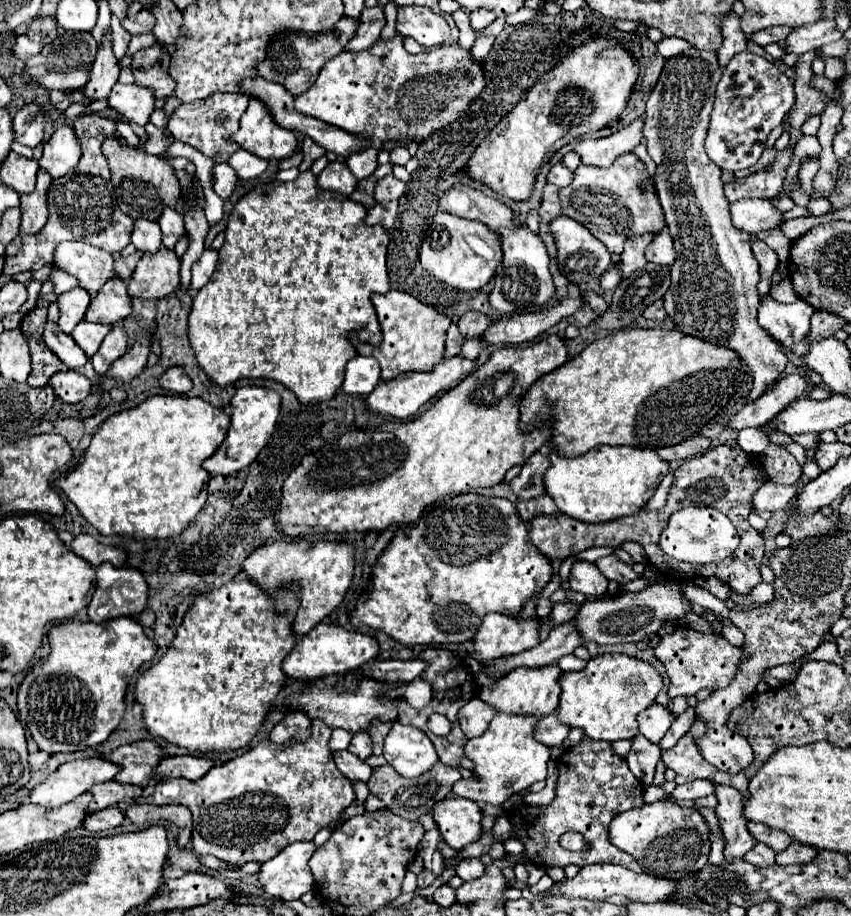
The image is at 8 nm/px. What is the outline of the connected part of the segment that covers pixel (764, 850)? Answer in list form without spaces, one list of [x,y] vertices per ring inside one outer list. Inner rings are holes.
[[[756,843],[756,845],[754,845],[754,849],[746,853],[746,857],[744,857],[744,859],[746,859],[746,861],[750,861],[752,865],[768,867],[768,865],[772,865],[772,863],[774,863],[774,857],[776,857],[776,853],[774,853],[774,849],[772,849],[772,847],[768,847],[768,845],[764,845],[764,843]]]

